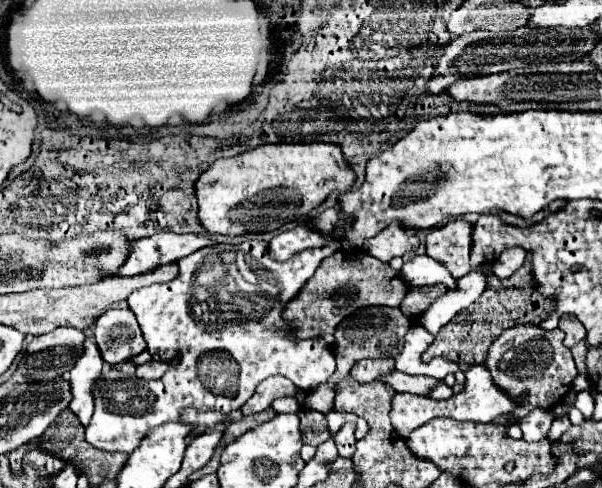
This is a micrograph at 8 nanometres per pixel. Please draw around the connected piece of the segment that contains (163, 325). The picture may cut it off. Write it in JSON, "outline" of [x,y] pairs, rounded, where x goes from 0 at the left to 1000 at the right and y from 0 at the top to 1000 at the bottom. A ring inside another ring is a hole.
{"outline":[[[405,490],[399,498],[349,502],[299,531],[299,559],[292,572],[223,596],[213,609],[213,625],[233,662],[249,719],[276,727],[279,736],[299,732],[299,748],[282,756],[262,781],[233,781],[226,773],[206,777],[196,756],[173,752],[156,797],[159,834],[150,871],[143,875],[143,904],[173,924],[219,928],[233,916],[246,883],[279,863],[302,863],[322,879],[346,879],[375,867],[382,842],[402,834],[405,822],[424,805],[429,787],[445,773],[478,773],[505,801],[518,801],[542,785],[558,756],[551,711],[535,691],[495,695],[488,670],[472,654],[472,633],[502,596],[532,535],[565,510],[566,496],[555,492],[535,510],[508,510],[485,531],[462,539],[442,523],[442,494]]]}

